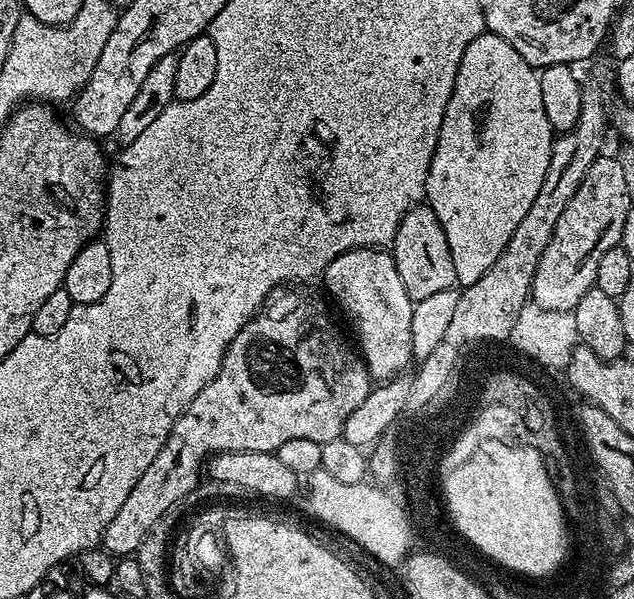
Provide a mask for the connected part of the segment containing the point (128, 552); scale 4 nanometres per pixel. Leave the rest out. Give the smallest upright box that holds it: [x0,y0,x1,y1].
[100,289,371,557]

